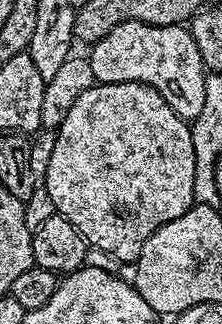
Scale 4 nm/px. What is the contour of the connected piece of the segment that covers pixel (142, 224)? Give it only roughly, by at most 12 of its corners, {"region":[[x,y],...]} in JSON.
{"region":[[149,84],[55,129],[53,209],[121,264],[194,203],[194,147]]}

